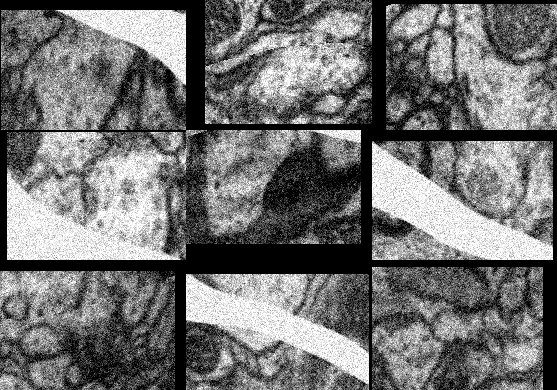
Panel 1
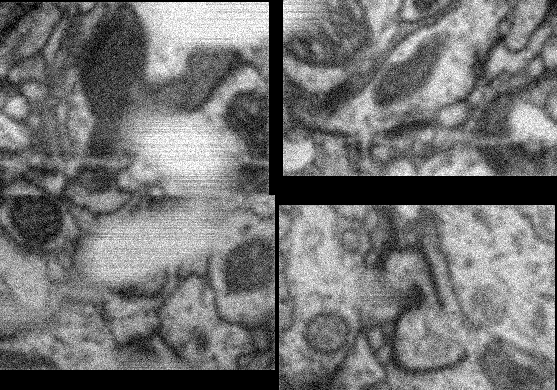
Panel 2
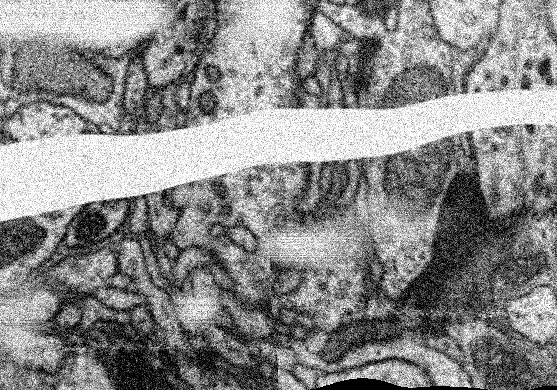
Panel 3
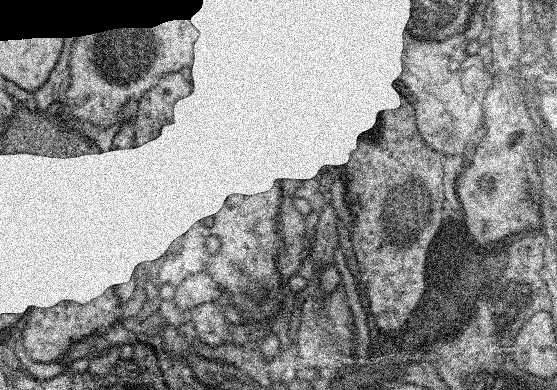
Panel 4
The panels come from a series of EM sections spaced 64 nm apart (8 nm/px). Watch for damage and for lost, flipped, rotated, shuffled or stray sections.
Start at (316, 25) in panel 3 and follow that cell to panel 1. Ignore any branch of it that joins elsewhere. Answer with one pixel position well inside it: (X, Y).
(123, 123)

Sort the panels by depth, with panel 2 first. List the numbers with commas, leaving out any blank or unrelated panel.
2, 1, 4, 3

